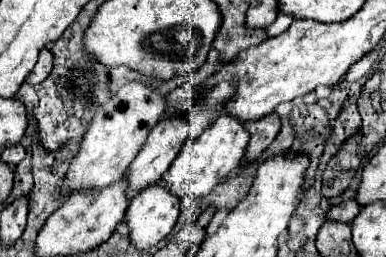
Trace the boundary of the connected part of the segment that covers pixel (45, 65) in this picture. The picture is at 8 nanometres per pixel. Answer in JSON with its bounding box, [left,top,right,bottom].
[26,48,52,86]

